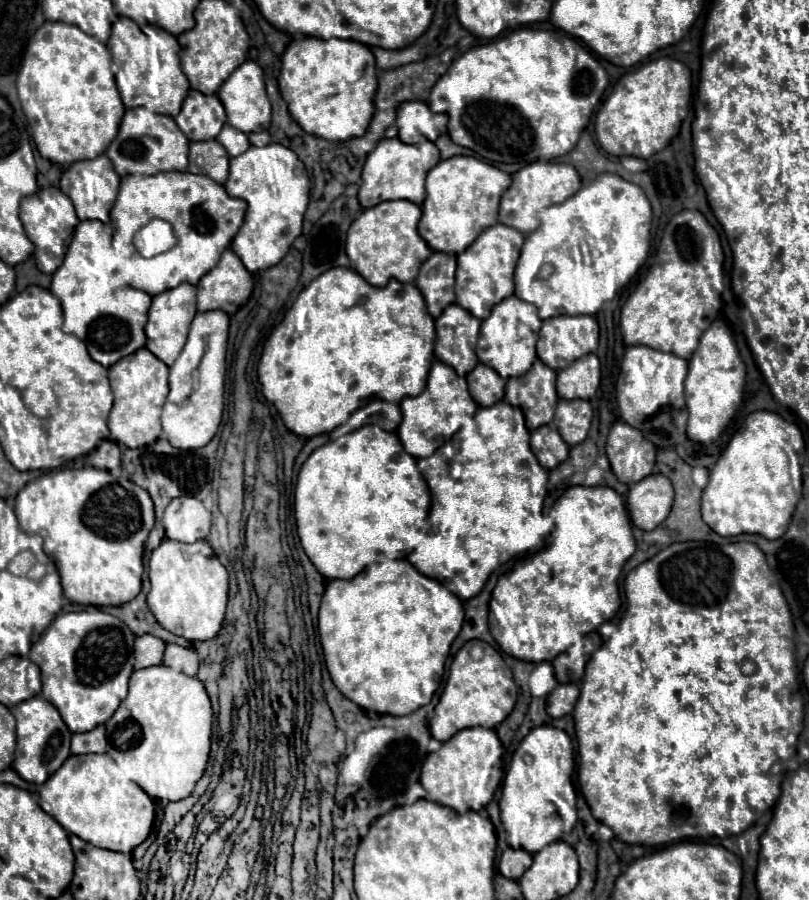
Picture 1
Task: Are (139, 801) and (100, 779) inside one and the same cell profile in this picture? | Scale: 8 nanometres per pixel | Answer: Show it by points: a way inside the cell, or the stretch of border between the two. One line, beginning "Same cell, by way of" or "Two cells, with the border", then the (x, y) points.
Same cell, by way of (114, 791)

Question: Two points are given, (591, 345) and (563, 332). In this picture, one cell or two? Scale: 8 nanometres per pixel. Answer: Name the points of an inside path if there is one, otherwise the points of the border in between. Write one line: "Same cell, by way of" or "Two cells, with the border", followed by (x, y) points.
Same cell, by way of (586, 345), (574, 323)

